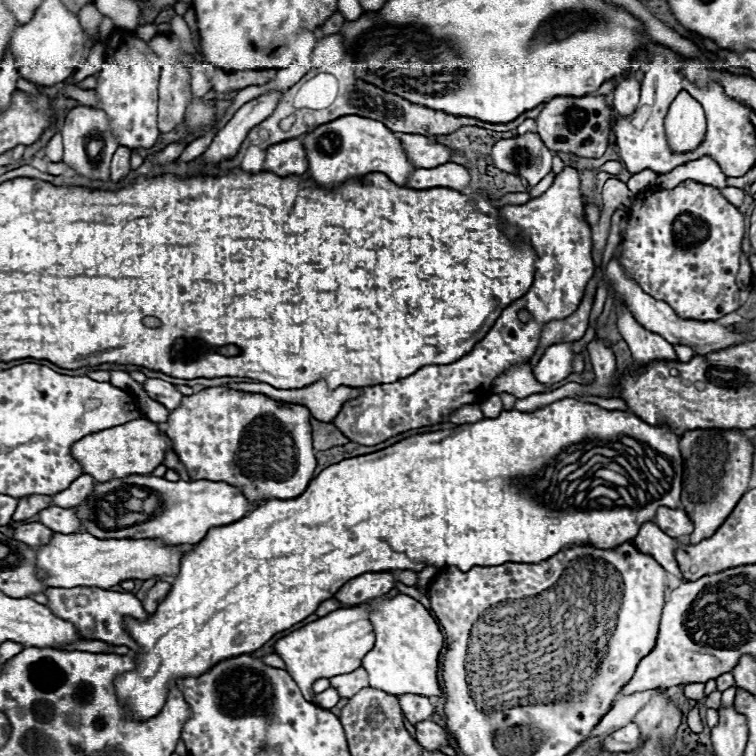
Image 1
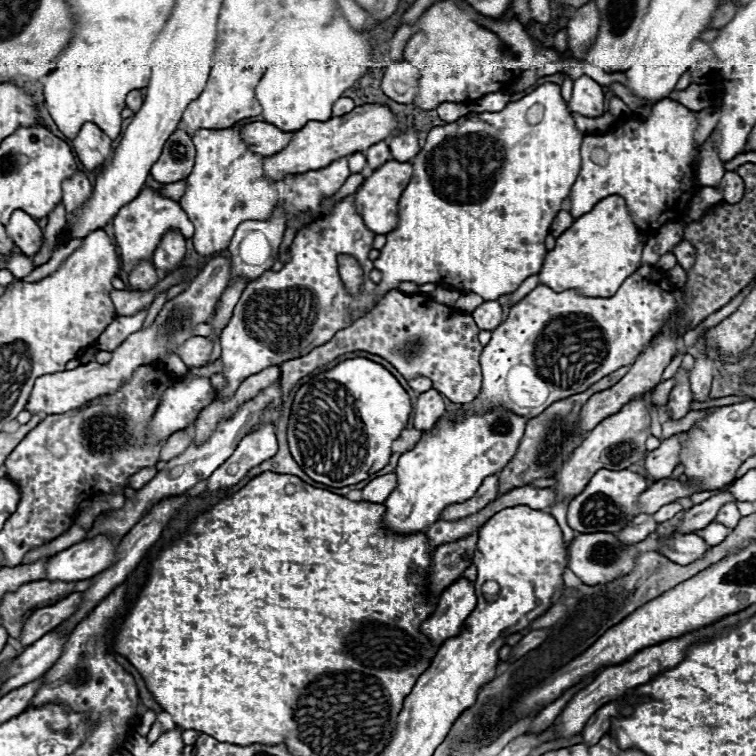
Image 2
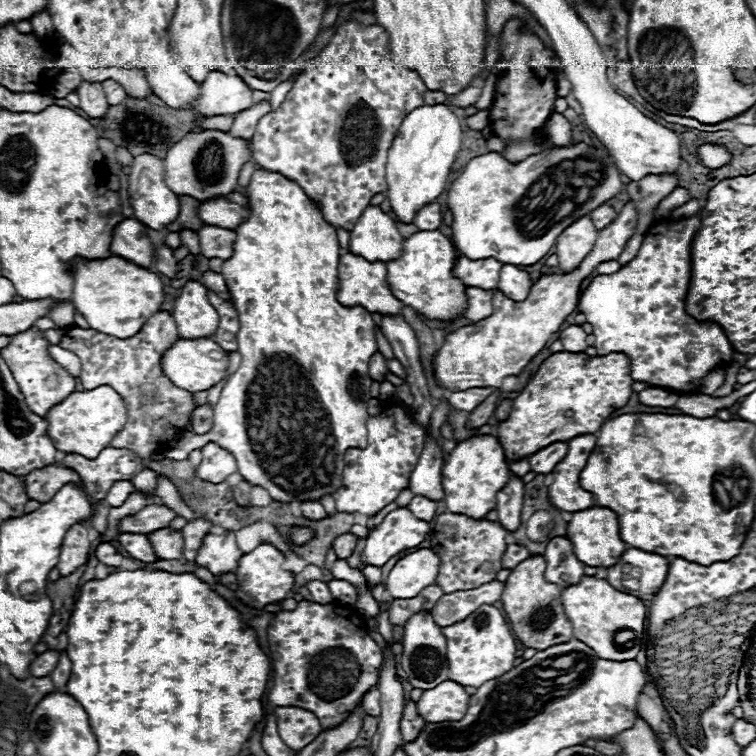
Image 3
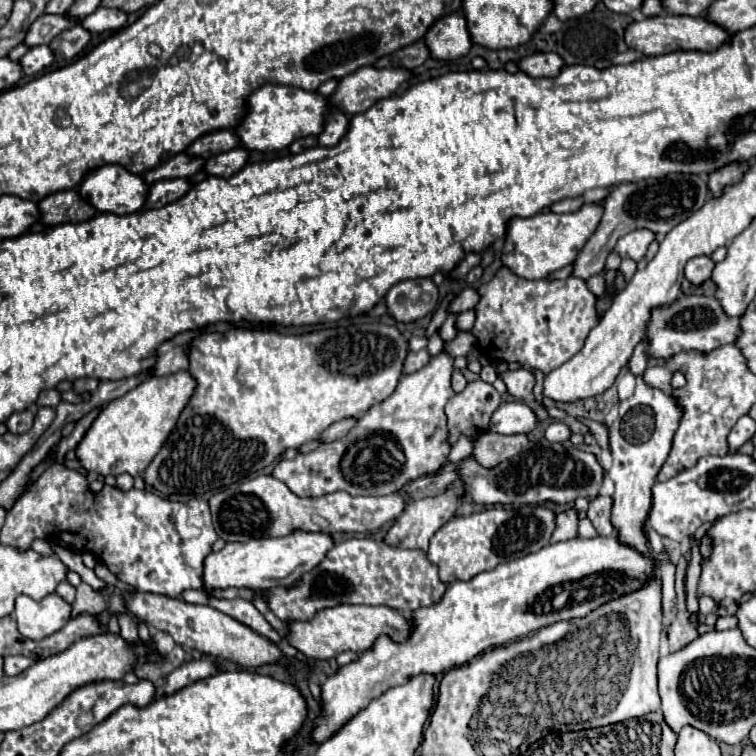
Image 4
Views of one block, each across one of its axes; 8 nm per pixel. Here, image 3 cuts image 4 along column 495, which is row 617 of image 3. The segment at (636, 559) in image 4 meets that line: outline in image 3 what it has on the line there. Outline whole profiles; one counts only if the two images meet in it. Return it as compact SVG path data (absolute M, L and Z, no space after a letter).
M584 576L578 586L568 586L562 590L562 606L574 626L574 636L580 642L586 642L590 648L594 648L600 658L632 660L640 652L640 644L636 644L636 640L634 640L632 648L620 648L614 642L614 638L620 630L632 630L636 634L636 638L640 638L644 634L646 604L640 598L612 588L608 584L608 580L604 580L604 578Z

